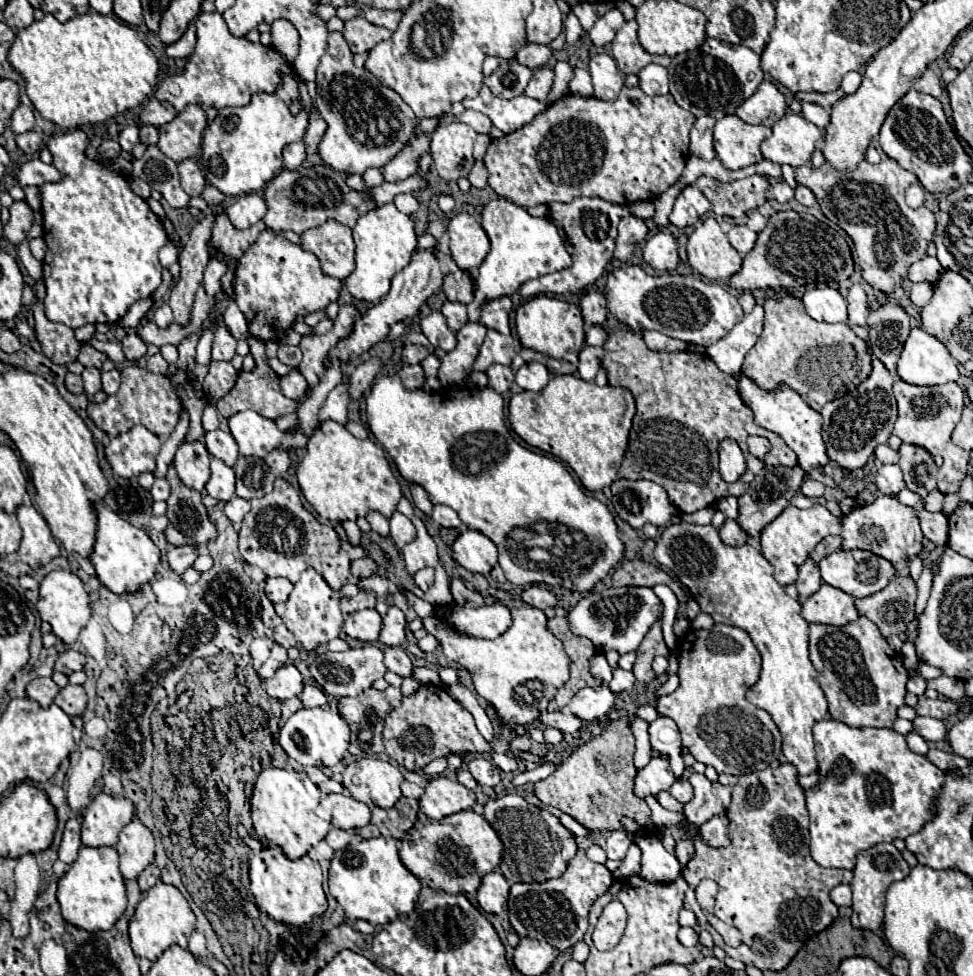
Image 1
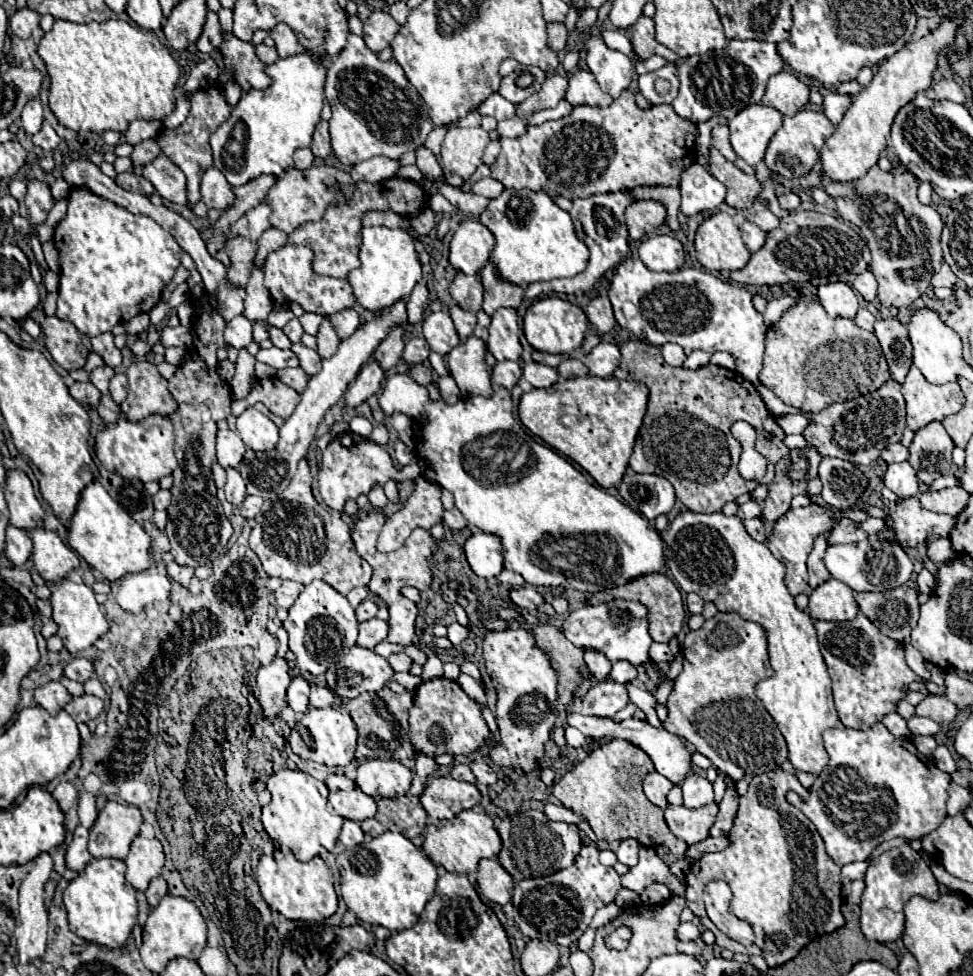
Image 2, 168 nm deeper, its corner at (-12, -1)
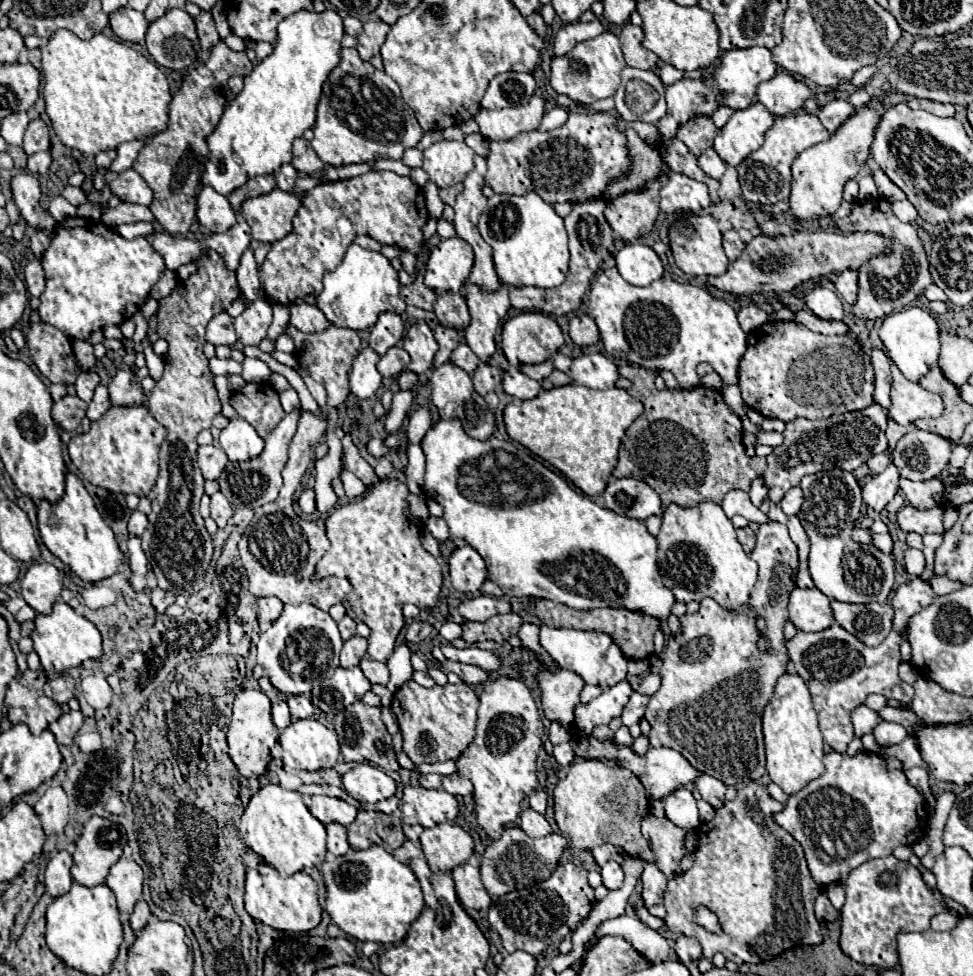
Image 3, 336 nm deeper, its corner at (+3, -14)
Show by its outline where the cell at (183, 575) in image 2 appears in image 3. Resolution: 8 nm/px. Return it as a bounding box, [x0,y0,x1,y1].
[150,588,174,614]

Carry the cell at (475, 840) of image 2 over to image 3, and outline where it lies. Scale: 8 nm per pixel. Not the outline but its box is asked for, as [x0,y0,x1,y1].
[420,824,474,872]

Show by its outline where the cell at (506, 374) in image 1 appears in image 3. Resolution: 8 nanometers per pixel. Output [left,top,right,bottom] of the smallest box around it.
[472,362,502,396]

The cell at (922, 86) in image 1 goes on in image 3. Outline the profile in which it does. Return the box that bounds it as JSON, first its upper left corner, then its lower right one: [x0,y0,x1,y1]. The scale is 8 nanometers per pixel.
[918,100,954,116]

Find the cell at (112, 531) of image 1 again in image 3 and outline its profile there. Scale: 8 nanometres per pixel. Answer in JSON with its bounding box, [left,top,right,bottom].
[38,474,122,584]

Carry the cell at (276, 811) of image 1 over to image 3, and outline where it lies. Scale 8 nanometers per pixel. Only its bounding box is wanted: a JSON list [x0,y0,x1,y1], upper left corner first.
[240,784,326,876]

